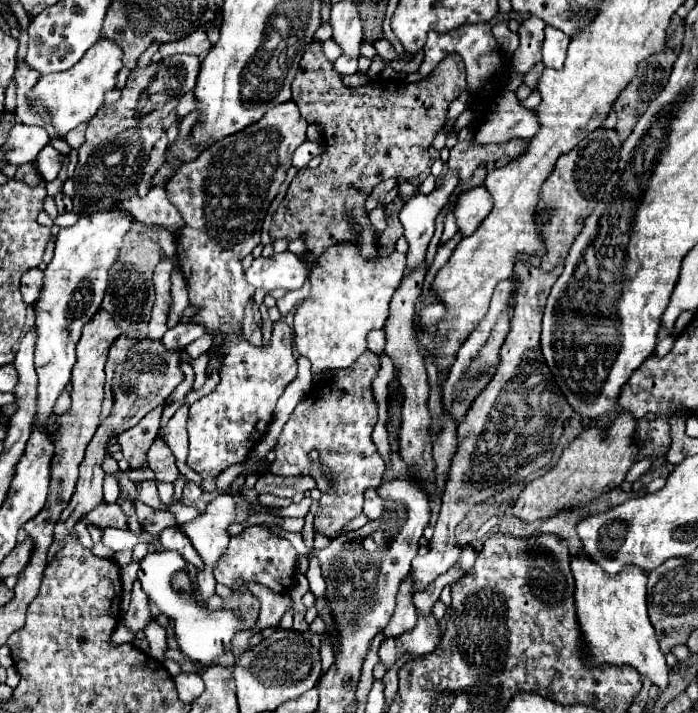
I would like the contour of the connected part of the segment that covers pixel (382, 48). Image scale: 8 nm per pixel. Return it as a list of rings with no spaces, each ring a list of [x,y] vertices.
[[[387,39],[375,41],[373,45],[375,45],[377,53],[379,53],[383,59],[387,59],[387,61],[411,61],[411,59],[413,59],[413,55],[409,55],[409,53],[403,53],[403,55],[399,55],[399,53],[393,49],[393,45],[391,45]]]

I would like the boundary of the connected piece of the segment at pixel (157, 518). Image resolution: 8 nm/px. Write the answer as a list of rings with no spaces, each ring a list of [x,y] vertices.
[[[161,509],[161,511],[155,511],[155,515],[151,515],[151,517],[143,523],[143,529],[155,535],[155,533],[161,533],[163,529],[175,527],[175,525],[177,525],[175,515],[173,515],[169,509]]]

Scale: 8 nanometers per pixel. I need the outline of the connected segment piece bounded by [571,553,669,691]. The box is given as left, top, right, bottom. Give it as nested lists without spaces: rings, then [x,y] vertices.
[[[583,553],[571,557],[571,571],[575,577],[577,619],[587,643],[587,661],[591,665],[631,665],[663,691],[669,667],[665,663],[665,655],[659,651],[659,641],[647,617],[647,573],[643,573],[637,565],[625,565],[619,575],[609,575],[597,561]]]

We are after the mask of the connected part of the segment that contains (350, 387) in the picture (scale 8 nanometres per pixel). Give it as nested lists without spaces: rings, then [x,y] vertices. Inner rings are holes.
[[[365,351],[353,367],[337,371],[331,383],[317,389],[305,405],[295,407],[275,445],[273,475],[311,475],[323,491],[321,509],[315,515],[315,531],[329,539],[339,537],[341,529],[361,513],[365,489],[377,489],[383,481],[385,463],[371,439],[377,423],[377,401],[371,383],[379,369],[379,357]],[[313,449],[319,451],[321,465],[325,467],[309,461],[309,451]],[[323,473],[329,473],[331,479]]]

